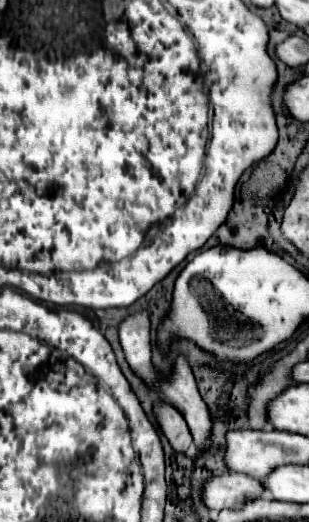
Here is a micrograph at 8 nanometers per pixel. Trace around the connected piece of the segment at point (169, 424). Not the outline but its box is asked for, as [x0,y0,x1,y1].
[154,401,192,453]

